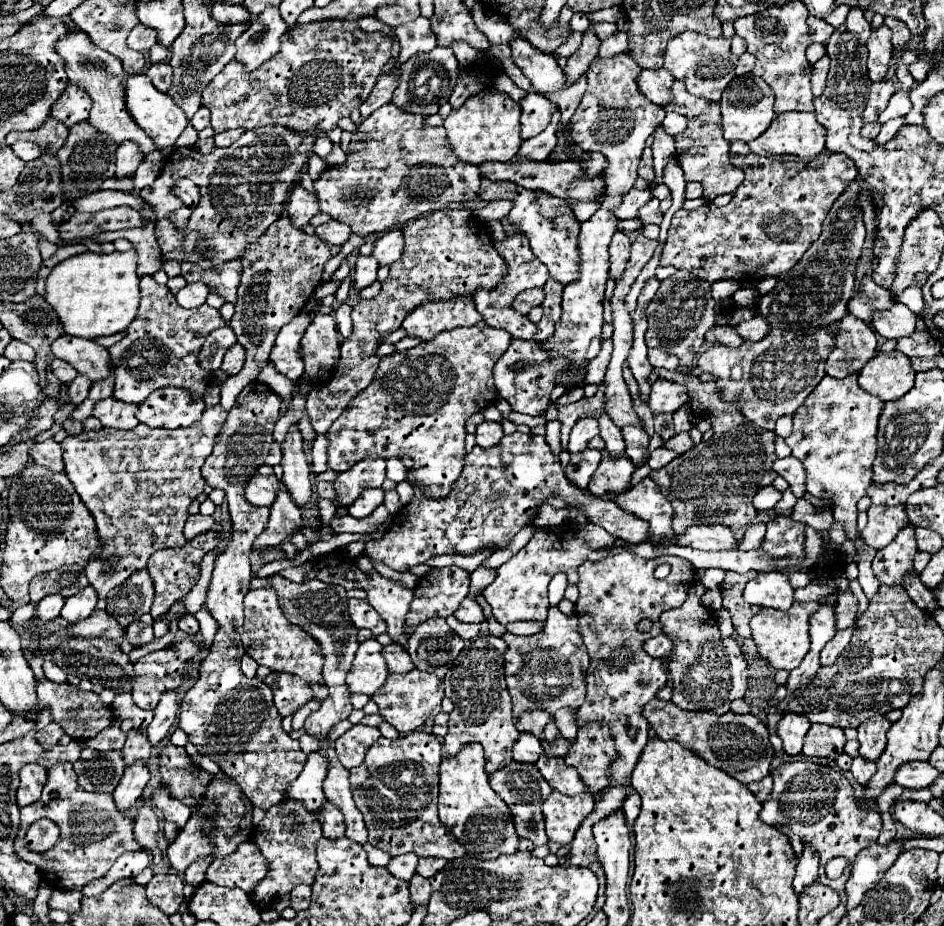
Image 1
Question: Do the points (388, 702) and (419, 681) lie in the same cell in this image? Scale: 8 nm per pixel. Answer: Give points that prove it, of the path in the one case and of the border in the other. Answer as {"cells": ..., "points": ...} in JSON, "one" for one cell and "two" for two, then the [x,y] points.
{"cells":"one","points":[[408,698]]}

